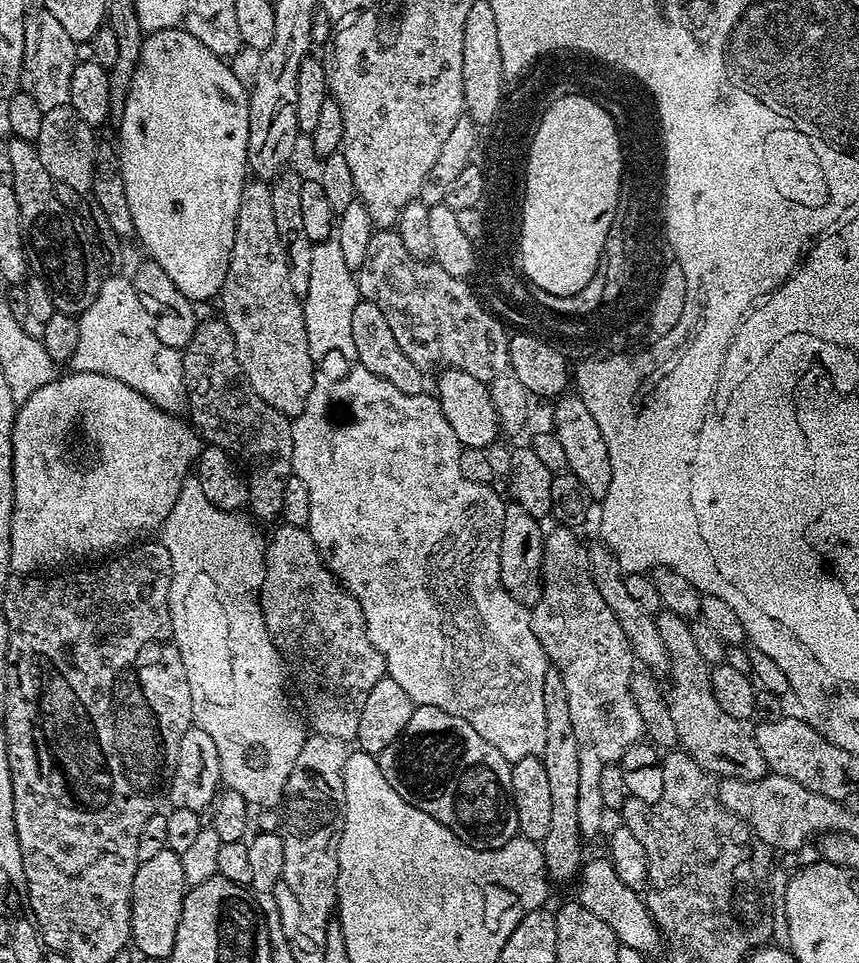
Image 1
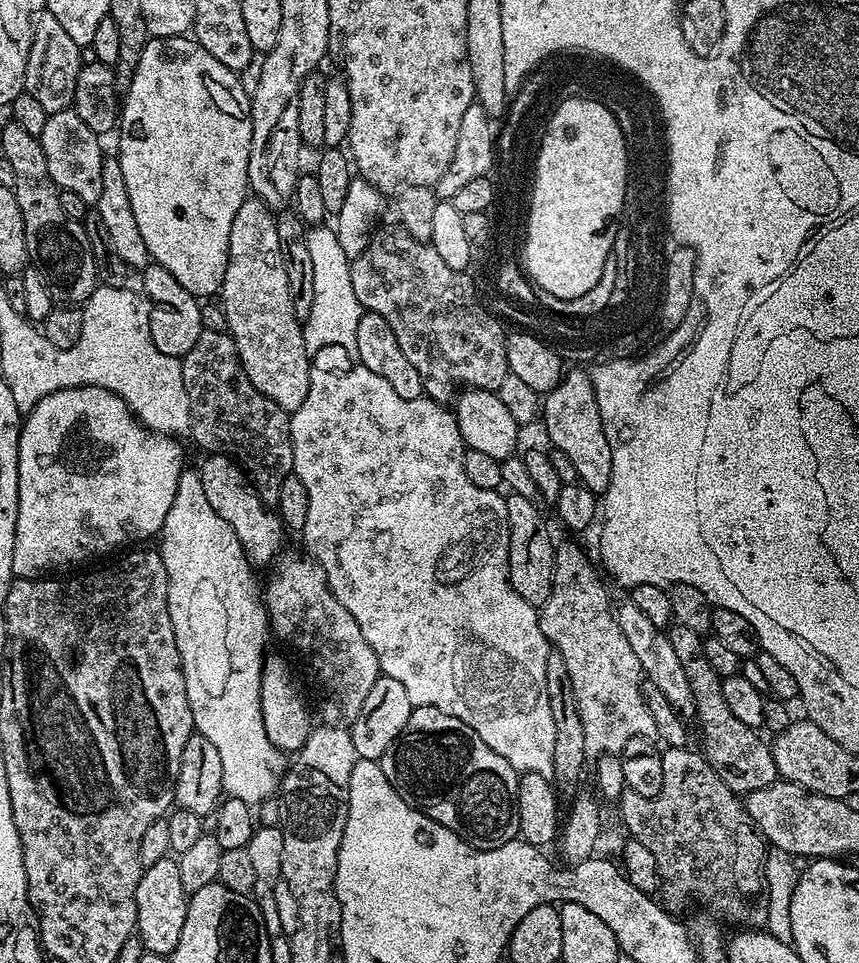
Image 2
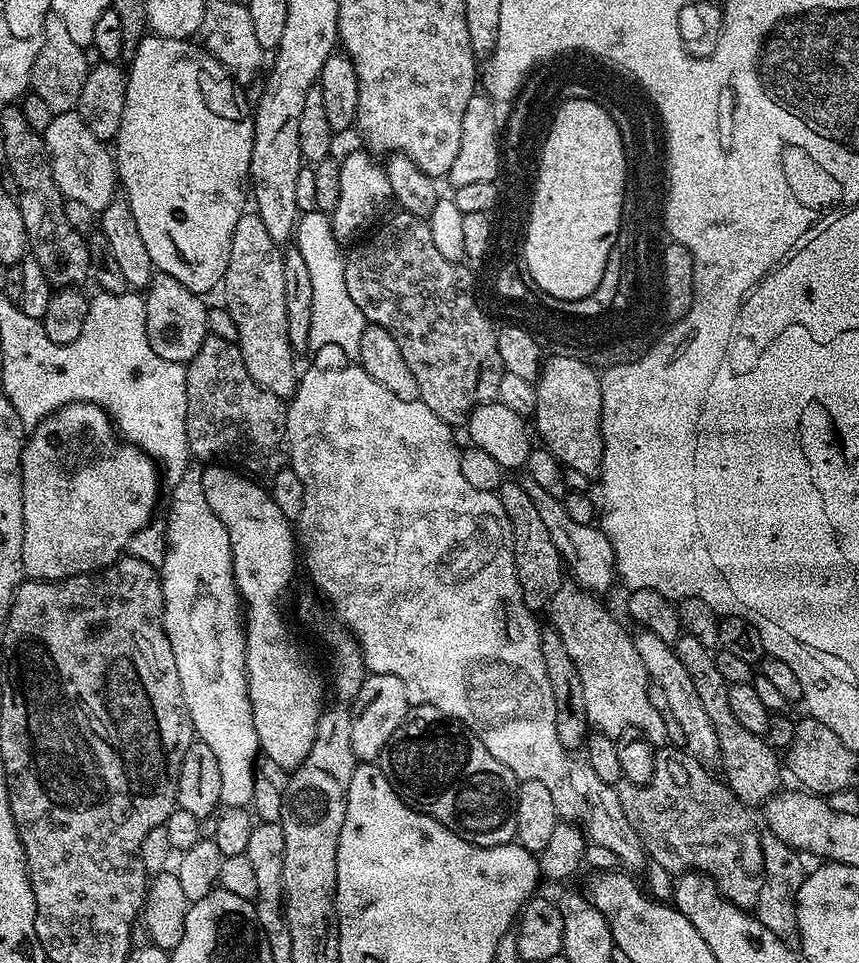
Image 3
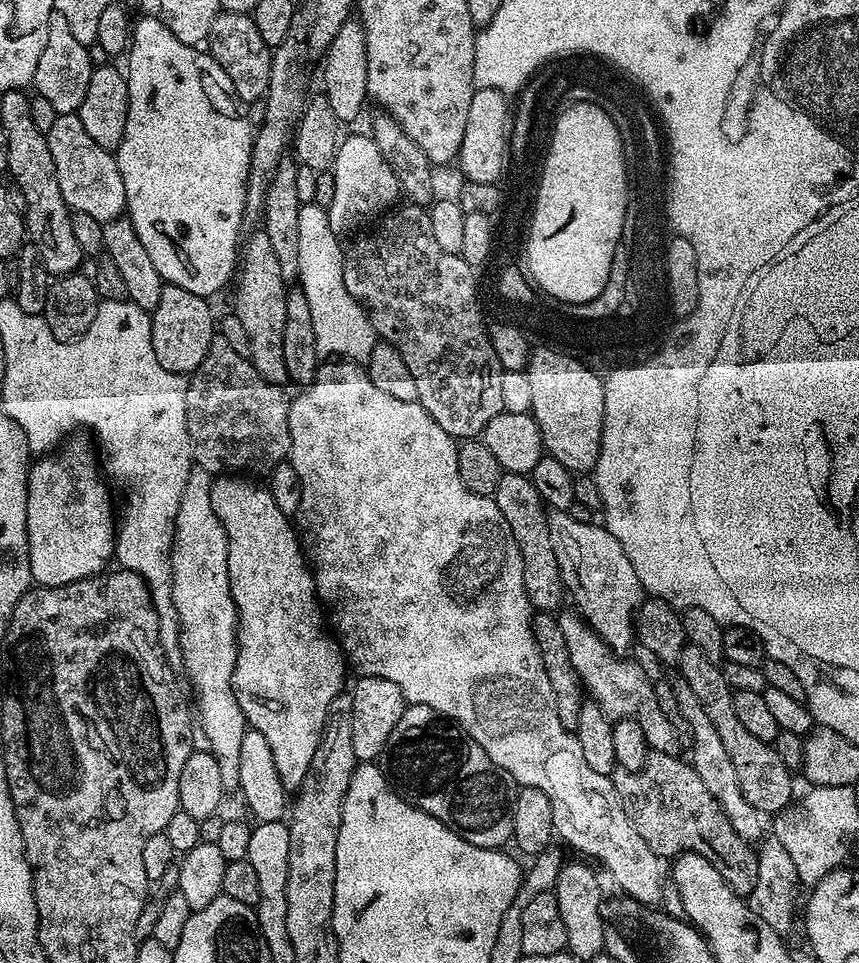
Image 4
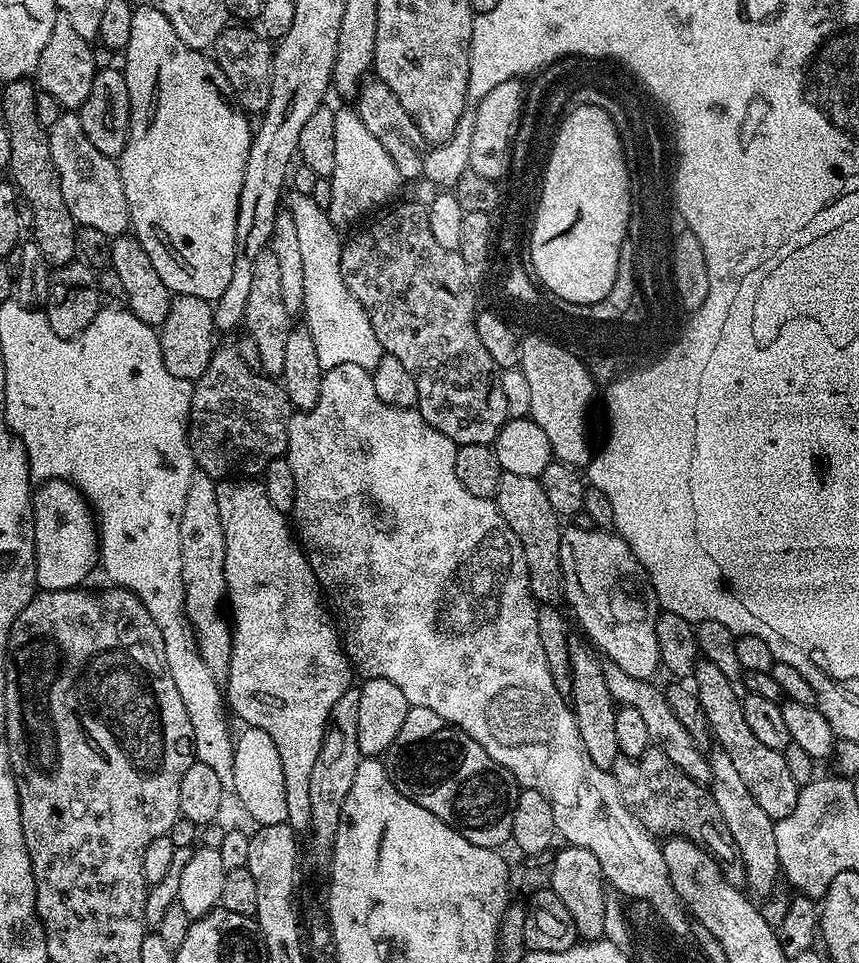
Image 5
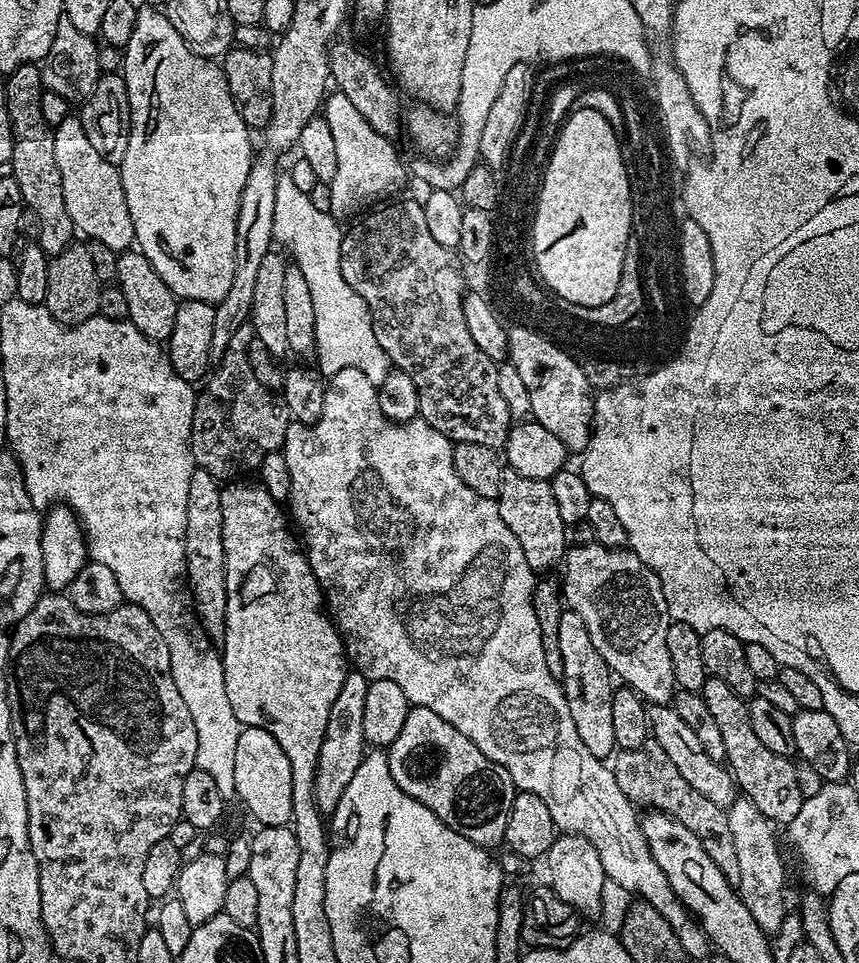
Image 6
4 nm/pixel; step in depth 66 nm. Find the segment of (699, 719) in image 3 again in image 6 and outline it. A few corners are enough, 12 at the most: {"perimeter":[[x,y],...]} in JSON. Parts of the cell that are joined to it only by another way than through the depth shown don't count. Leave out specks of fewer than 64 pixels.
{"perimeter":[[746,798],[727,805],[734,887],[764,932],[786,913],[777,829]]}

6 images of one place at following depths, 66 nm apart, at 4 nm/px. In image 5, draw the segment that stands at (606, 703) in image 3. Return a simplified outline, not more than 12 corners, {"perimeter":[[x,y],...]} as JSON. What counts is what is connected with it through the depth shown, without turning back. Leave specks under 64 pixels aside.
{"perimeter":[[605,663],[606,690],[634,706],[682,774],[712,778],[707,755],[655,683]]}

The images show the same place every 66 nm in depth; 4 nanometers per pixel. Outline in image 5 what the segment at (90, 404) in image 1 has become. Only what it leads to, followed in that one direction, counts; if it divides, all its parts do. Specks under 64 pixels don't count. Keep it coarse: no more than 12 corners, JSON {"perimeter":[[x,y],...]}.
{"perimeter":[[69,480],[32,498],[37,589],[79,588],[98,525]]}

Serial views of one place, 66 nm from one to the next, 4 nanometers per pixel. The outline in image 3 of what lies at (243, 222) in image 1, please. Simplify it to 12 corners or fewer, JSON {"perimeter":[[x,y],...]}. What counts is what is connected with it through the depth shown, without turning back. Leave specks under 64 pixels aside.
{"perimeter":[[255,210],[234,226],[222,281],[246,370],[298,383],[284,258]]}

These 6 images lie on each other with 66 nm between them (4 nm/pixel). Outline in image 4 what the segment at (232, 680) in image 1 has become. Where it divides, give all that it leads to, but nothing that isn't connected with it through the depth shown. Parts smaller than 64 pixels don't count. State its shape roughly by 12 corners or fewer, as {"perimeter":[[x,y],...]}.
{"perimeter":[[193,467],[172,543],[172,601],[198,726],[239,789],[228,539]]}

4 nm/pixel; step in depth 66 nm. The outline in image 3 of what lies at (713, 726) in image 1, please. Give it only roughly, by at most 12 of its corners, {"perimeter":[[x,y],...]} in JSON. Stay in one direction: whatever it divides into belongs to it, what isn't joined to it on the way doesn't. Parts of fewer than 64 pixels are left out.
{"perimeter":[[682,634],[676,657],[718,730],[726,783],[745,806],[781,791],[782,760],[730,710],[713,649]]}

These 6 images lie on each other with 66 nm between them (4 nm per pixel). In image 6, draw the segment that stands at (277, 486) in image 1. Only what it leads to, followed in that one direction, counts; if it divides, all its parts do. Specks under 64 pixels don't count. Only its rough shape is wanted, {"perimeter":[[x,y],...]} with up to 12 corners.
{"perimeter":[[251,323],[199,389],[192,458],[221,482],[281,451],[290,423],[254,378]]}

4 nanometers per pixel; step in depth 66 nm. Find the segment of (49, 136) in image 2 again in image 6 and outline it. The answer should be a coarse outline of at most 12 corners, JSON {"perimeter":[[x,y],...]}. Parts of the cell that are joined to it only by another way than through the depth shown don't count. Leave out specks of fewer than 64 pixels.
{"perimeter":[[79,115],[54,129],[73,229],[117,254],[135,245],[120,169]]}

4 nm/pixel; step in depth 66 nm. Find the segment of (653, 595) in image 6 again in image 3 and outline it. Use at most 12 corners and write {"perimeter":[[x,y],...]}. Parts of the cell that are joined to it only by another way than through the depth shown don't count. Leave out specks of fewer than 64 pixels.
{"perimeter":[[521,476],[571,579],[604,594],[618,580],[608,535],[574,522],[561,497]]}

